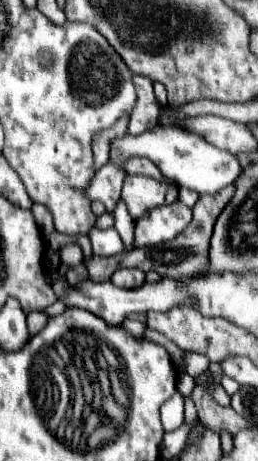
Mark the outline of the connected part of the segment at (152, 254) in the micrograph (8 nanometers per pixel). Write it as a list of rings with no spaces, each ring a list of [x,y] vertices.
[[[228,185],[224,187],[222,191],[214,193],[214,195],[200,195],[196,207],[192,209],[194,211],[194,217],[192,217],[192,223],[172,241],[166,241],[166,243],[160,243],[160,245],[154,245],[154,247],[140,247],[140,249],[134,249],[134,251],[122,251],[114,257],[98,257],[98,255],[92,255],[88,261],[86,261],[86,269],[88,269],[88,279],[90,281],[110,281],[112,273],[120,267],[136,267],[140,271],[156,271],[160,273],[162,277],[170,277],[170,279],[180,279],[184,275],[192,275],[194,271],[202,271],[206,269],[206,251],[210,249],[210,231],[218,219],[218,215],[222,213],[222,209],[228,205],[228,201],[232,199],[234,195],[234,185]]]

